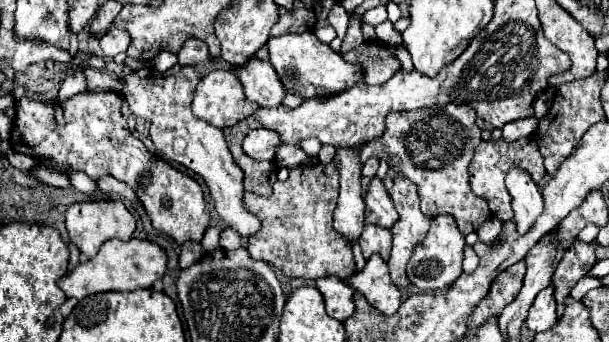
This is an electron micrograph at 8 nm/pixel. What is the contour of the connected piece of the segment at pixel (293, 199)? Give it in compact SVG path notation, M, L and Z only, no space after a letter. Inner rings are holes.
M334 162L330 164L302 164L290 168L286 182L276 182L270 198L254 192L244 194L244 206L262 220L262 232L248 240L248 252L254 260L264 260L282 270L286 276L296 278L324 278L338 276L350 278L356 272L352 244L346 236L338 234L332 226L332 214L338 200L340 172Z

